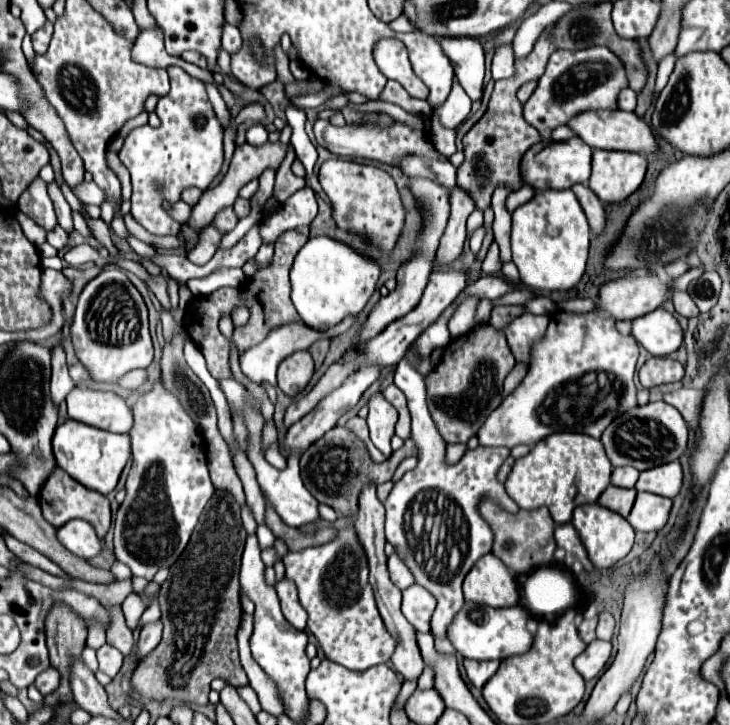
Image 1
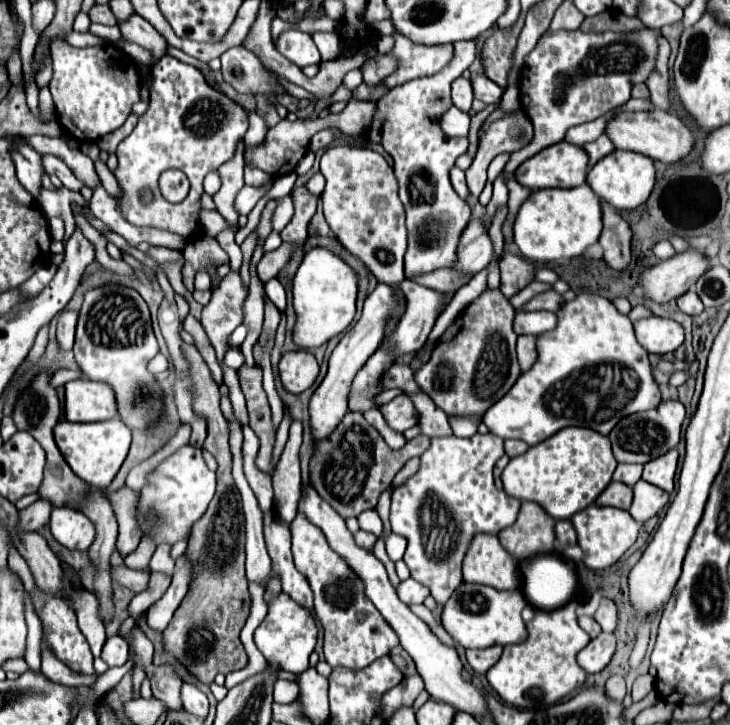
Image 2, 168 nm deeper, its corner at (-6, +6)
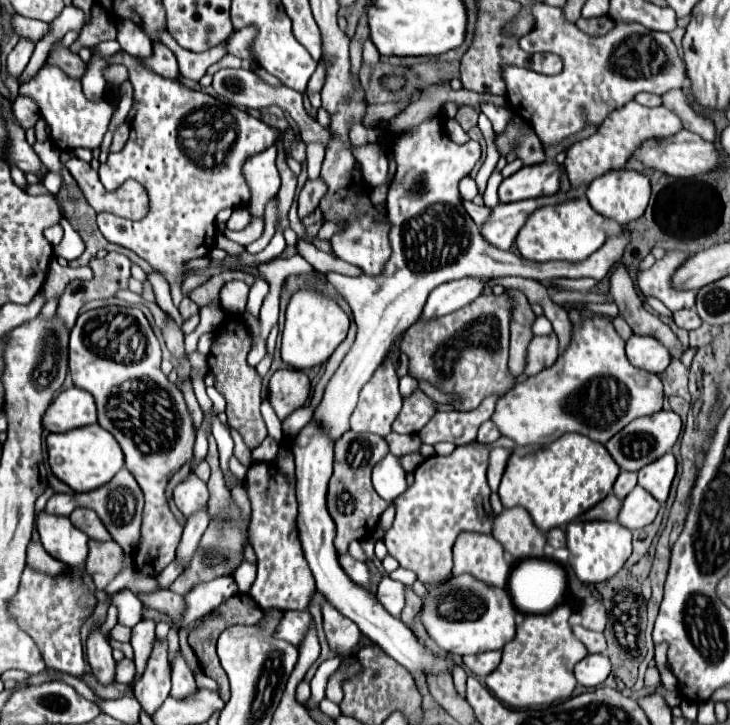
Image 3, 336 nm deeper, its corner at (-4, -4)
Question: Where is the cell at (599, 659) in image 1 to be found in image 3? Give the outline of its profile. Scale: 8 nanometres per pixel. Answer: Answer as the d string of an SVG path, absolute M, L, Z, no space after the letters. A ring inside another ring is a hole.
M603 653L587 655L575 665L575 677L585 687L599 687L611 673L611 661Z

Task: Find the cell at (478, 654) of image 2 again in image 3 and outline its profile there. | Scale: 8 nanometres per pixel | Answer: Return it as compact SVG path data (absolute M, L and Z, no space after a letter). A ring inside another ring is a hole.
M489 651L489 653L479 653L479 655L465 655L463 663L465 667L477 675L477 677L487 677L491 671L497 669L501 661L501 651Z

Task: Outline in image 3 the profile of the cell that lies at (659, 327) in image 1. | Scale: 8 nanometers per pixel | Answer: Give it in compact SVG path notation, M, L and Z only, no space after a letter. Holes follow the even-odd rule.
M631 335L627 341L627 357L635 367L651 373L665 371L671 361L669 349L651 335Z

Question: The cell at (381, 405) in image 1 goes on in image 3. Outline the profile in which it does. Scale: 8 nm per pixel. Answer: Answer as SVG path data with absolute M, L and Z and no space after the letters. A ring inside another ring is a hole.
M415 391L411 397L403 401L403 407L393 423L393 431L403 435L417 433L429 423L433 415L435 415L435 403L423 391Z

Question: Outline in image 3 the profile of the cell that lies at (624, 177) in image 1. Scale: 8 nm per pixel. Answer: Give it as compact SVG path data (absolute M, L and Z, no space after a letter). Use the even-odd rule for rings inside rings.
M633 169L607 171L605 175L593 179L587 187L587 199L597 209L597 213L601 213L603 217L615 219L619 225L627 225L627 223L639 219L645 213L649 197L651 197L649 177L645 173L639 173Z

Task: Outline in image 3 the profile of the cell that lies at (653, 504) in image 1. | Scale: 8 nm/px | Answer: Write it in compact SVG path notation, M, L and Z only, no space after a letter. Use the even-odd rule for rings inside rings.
M635 487L623 501L623 509L619 513L619 523L631 531L647 527L653 523L659 511L659 503L653 495L649 495L643 487Z

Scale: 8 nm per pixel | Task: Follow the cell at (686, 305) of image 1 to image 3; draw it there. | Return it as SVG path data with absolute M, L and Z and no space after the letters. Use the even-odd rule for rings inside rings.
M681 309L681 311L673 313L673 319L675 319L677 327L683 327L683 329L687 329L687 331L697 329L697 327L701 327L701 323L703 323L695 309Z

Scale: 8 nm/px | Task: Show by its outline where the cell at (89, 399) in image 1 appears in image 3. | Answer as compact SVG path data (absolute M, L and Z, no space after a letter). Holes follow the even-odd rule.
M79 387L61 391L45 411L43 423L51 433L65 433L97 423L97 407L93 395Z

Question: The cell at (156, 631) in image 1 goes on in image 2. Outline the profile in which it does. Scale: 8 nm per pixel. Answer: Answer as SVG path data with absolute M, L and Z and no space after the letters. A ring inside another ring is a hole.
M183 553L177 557L175 561L175 573L173 573L173 581L169 585L169 589L165 591L165 595L153 603L147 611L147 623L151 629L157 631L165 631L165 627L169 625L175 609L179 607L179 603L183 601L189 583L191 583L191 575L193 575L193 565L191 559Z

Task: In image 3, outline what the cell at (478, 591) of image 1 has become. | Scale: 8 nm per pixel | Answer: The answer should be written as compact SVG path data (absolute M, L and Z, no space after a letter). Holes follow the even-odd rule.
M461 533L453 547L453 575L469 573L491 587L505 587L511 567L503 557L503 547L491 535Z

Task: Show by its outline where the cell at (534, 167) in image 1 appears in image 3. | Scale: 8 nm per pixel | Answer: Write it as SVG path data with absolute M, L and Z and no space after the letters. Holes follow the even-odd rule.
M545 161L537 165L527 165L515 175L503 179L499 185L501 203L513 203L521 199L555 195L561 189L563 169L555 161Z

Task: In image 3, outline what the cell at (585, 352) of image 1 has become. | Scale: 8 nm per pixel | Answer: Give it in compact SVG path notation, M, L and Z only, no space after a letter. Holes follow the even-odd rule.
M583 317L581 323L573 325L571 343L559 355L553 367L537 373L535 377L527 377L517 383L509 393L505 393L493 411L491 421L497 425L503 437L515 441L515 445L547 445L559 439L565 433L579 433L597 443L607 443L615 433L619 433L625 425L629 425L637 417L653 415L661 411L663 405L663 385L659 375L637 369L629 363L625 355L625 341L615 331L609 317Z

